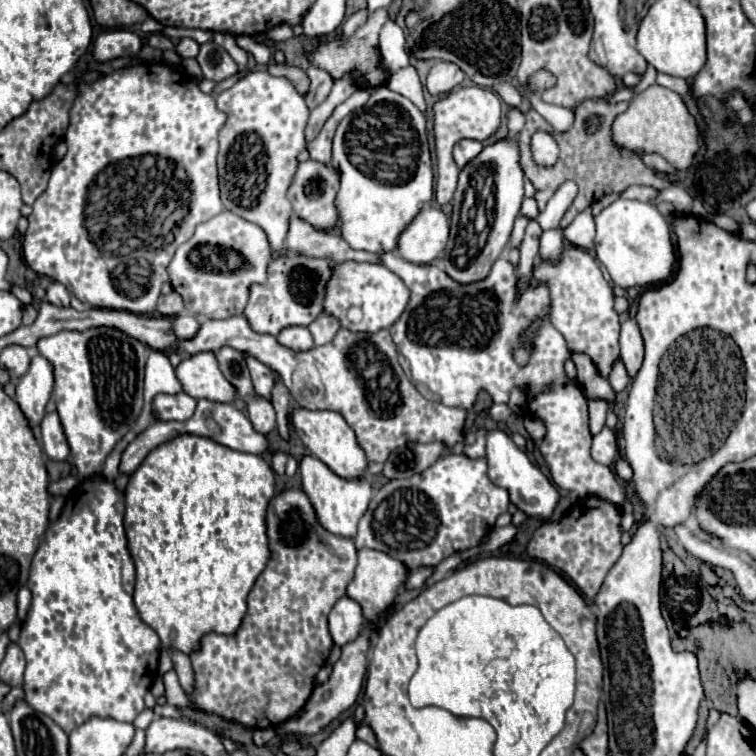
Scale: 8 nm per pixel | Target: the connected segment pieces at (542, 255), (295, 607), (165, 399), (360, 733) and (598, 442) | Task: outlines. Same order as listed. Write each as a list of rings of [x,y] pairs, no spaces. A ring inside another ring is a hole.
[[[560,229],[544,231],[542,237],[540,237],[538,259],[542,259],[542,261],[558,261],[558,259],[562,259],[562,247],[564,247],[564,239],[562,239]]]
[[[284,489],[270,501],[266,511],[266,535],[270,561],[248,595],[248,611],[242,625],[234,635],[206,633],[200,639],[200,647],[190,653],[194,691],[186,693],[190,703],[200,711],[220,715],[226,721],[236,721],[250,729],[278,727],[294,717],[308,701],[316,673],[326,663],[334,645],[328,631],[328,613],[332,605],[346,595],[346,585],[354,575],[358,555],[354,539],[330,535],[330,531],[318,523],[314,507],[302,489]]]
[[[160,393],[152,401],[152,409],[160,421],[186,421],[192,417],[196,401],[186,393]]]
[[[362,721],[362,723],[358,725],[358,729],[356,729],[356,737],[358,737],[358,739],[362,739],[362,741],[366,741],[366,743],[370,743],[372,747],[378,747],[376,737],[374,737],[374,731],[368,727],[368,723],[366,723],[366,721]]]
[[[604,427],[598,435],[594,435],[594,449],[590,453],[592,453],[594,461],[612,467],[614,461],[616,461],[616,455],[618,455],[614,431],[608,429],[608,427]]]

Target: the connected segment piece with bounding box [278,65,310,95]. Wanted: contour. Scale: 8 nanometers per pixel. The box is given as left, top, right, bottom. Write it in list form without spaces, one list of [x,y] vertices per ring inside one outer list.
[[[280,65],[278,69],[284,69],[284,75],[294,83],[294,87],[296,87],[296,91],[298,91],[300,95],[306,95],[306,93],[308,93],[310,79],[308,79],[308,75],[306,75],[302,69],[298,69],[298,67],[288,67],[288,65]]]

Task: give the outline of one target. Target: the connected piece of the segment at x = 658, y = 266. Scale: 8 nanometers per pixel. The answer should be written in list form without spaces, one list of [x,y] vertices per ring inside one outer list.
[[[616,199],[596,219],[596,259],[602,261],[612,281],[622,287],[644,289],[654,283],[668,281],[674,273],[676,255],[670,239],[670,225],[660,211],[642,201]]]

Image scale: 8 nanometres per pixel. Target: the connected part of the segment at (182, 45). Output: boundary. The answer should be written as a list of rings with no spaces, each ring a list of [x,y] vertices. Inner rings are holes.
[[[180,39],[176,45],[176,53],[180,57],[196,57],[198,55],[198,43],[194,39]]]

